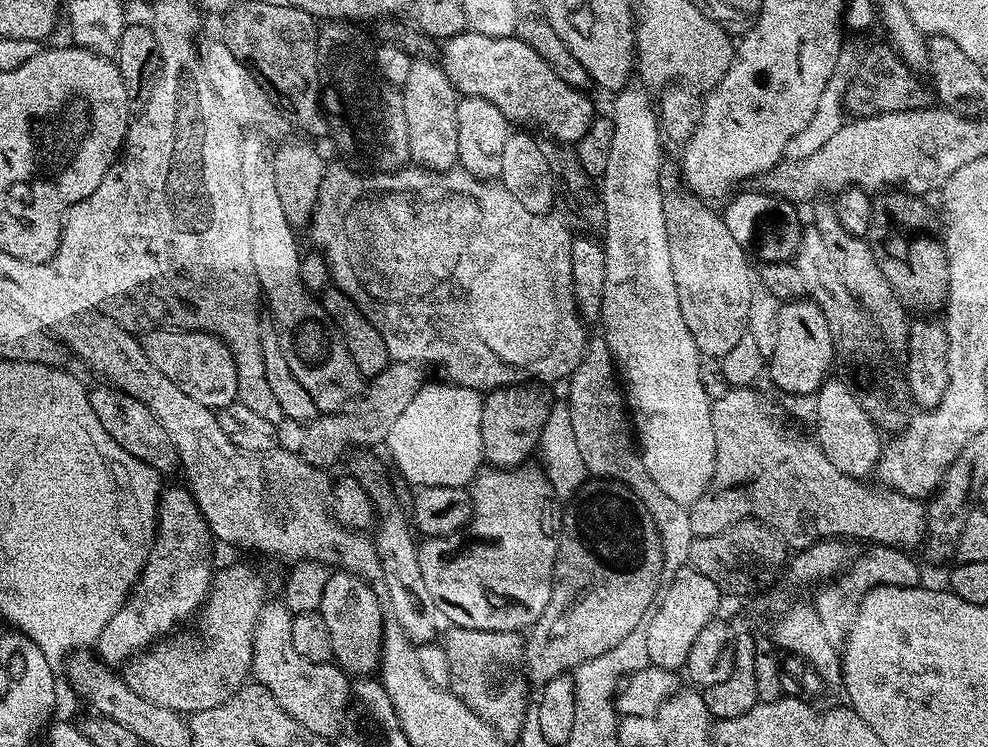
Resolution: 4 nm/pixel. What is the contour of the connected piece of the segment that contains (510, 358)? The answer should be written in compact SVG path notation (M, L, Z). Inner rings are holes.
M405 166L399 172L368 175L372 176L351 172L348 168L329 167L323 187L319 190L310 228L316 231L316 240L326 253L335 287L343 290L363 310L364 317L376 327L378 334L382 334L393 361L417 366L433 364L444 371L445 381L477 390L505 388L508 384L527 383L532 379L538 382L563 381L576 372L587 356L590 343L573 292L573 270L570 265L574 234L556 213L545 215L531 212L499 179L482 180L459 166L447 170Z

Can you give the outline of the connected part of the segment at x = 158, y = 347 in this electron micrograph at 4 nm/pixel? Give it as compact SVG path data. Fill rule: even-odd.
M153 330L143 337L144 353L178 390L190 394L194 402L219 410L237 403L238 374L228 345L210 332L191 330Z

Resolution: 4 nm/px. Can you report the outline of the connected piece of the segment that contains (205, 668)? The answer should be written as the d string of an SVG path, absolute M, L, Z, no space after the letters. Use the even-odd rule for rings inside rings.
M232 564L229 568L222 569L221 572L219 569L215 573L208 599L204 601L204 607L198 613L200 642L190 636L184 636L176 641L169 639L167 642L153 644L148 651L141 652L139 656L133 656L122 672L128 688L134 690L138 698L146 698L146 702L166 706L181 714L210 710L228 699L233 690L241 687L249 679L252 670L254 634L256 624L260 620L260 612L266 603L264 591L267 588L267 582L248 564Z

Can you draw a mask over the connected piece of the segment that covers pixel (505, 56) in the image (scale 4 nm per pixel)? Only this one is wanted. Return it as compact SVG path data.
M466 30L443 41L442 67L461 97L480 96L483 100L489 100L500 108L505 120L513 125L544 124L545 130L556 139L553 141L564 146L575 145L586 134L586 130L590 130L594 113L592 100L587 96L589 93L566 83L534 49L523 44L519 38L487 36L481 32Z

